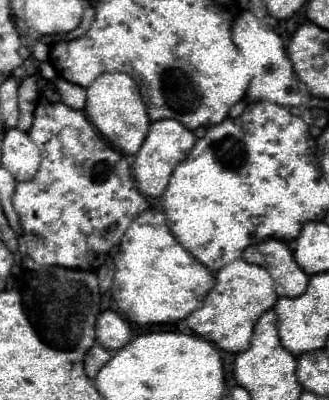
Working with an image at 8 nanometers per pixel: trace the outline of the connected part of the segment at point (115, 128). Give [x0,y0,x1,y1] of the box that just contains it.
[86,73,150,153]

